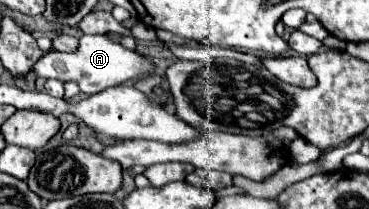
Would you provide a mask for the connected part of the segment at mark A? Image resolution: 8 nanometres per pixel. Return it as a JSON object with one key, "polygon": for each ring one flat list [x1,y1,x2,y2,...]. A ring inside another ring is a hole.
{"polygon":[[83,35,79,41,79,47,73,53,59,53,59,51,49,51,45,53,35,65,33,73,43,79,59,79,61,83,75,81,83,93,99,93,103,89,115,87,119,83,131,81,131,79,141,79,157,71,157,65,153,59,141,55,139,51,131,51,123,47,121,43,109,39,107,35]]}

